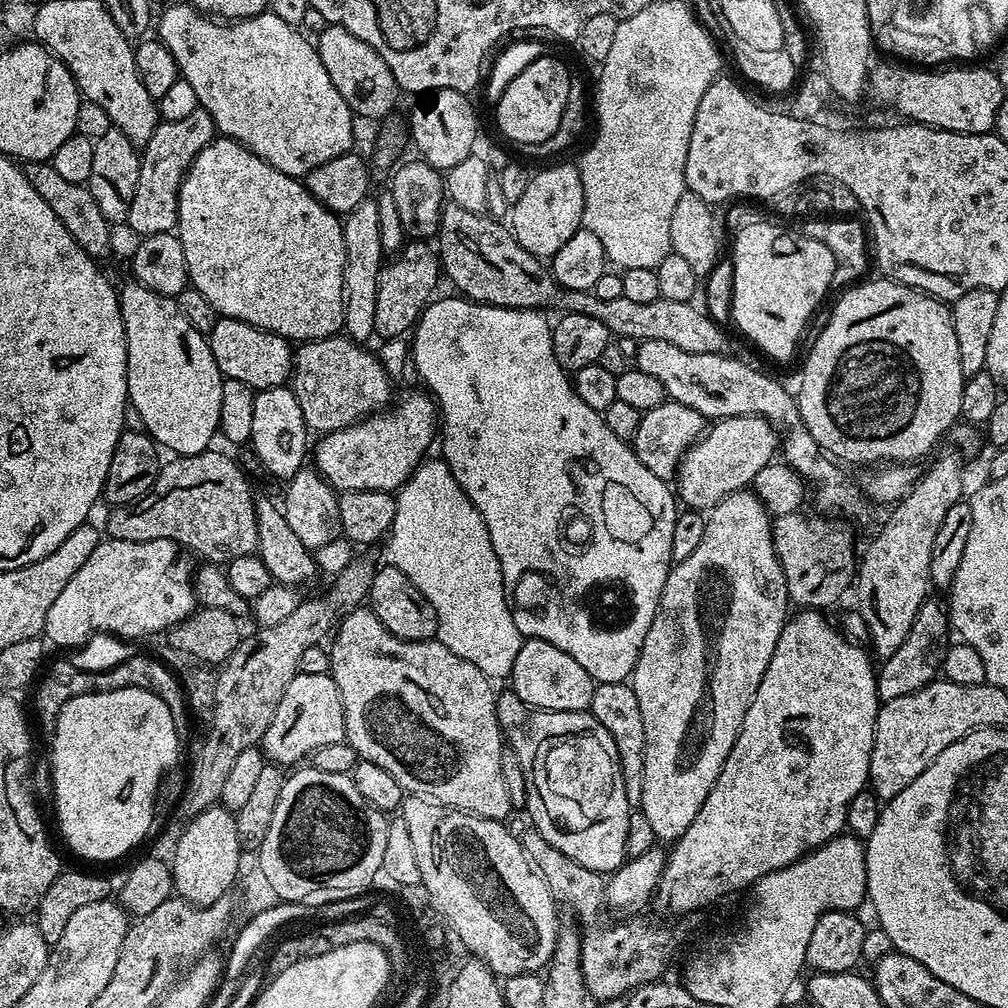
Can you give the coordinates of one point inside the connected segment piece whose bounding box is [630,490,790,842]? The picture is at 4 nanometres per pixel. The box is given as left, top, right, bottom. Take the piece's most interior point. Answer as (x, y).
(713, 634)

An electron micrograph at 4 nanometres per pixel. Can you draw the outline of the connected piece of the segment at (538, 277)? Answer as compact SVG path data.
M451 202L445 203L444 213L440 219L439 240L438 255L443 275L447 279L448 276L452 279L452 284L456 287L453 289L459 295L475 300L478 304L493 304L499 308L534 308L537 310L560 308L561 313L581 312L590 318L598 318L598 322L607 326L613 337L670 342L670 346L678 346L690 354L714 354L727 349L728 336L723 332L725 329L713 321L707 312L699 307L696 309L695 303L670 302L661 299L654 302L634 302L625 296L603 300L591 291L574 292L557 284L556 279L552 277L549 265L541 257L530 254L530 250L526 250L519 244L507 223L485 213L462 210L462 206Z

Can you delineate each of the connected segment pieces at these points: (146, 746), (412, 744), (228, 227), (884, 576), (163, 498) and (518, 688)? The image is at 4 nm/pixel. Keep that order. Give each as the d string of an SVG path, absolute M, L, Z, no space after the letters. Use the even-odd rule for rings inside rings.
M141 688L126 690L110 690L82 694L78 698L70 698L56 719L56 729L50 734L52 740L52 792L56 795L56 820L60 823L60 832L64 840L84 860L116 860L136 848L144 840L144 835L152 828L152 819L156 816L156 795L160 792L160 779L171 770L180 756L182 741L178 738L178 730L174 730L174 718L170 718L170 706L162 702L154 694Z
M361 606L349 612L339 621L335 629L336 641L330 644L332 667L330 675L332 681L338 686L338 694L342 698L342 710L344 711L344 738L353 748L360 760L374 762L374 766L382 766L382 770L390 770L394 778L404 788L405 793L414 796L427 796L429 800L436 801L446 808L455 808L457 812L469 812L471 816L479 816L481 820L507 821L508 815L514 811L514 805L510 798L510 790L506 778L502 778L502 750L506 747L506 741L500 730L498 714L496 713L497 693L492 692L493 681L478 666L466 662L466 658L458 658L454 650L446 650L446 646L439 640L403 640L386 630L382 622L373 614L371 607Z
M217 138L211 140L207 146L194 158L184 175L184 181L178 194L178 218L176 228L182 242L182 250L186 250L186 266L191 287L197 288L214 306L214 310L221 317L229 316L273 332L284 337L289 342L307 342L310 340L324 340L328 336L335 336L344 326L344 267L346 266L346 242L344 241L344 225L341 217L322 206L308 193L307 187L297 177L282 174L282 170L274 170L258 154L244 148L236 140Z
M955 451L952 452L938 457L922 472L907 496L889 511L893 512L889 514L884 529L869 542L865 552L863 549L862 559L854 576L854 593L856 592L856 604L860 614L868 624L867 639L872 642L871 651L877 657L880 655L880 658L887 658L894 654L894 650L898 650L898 646L902 646L902 642L906 642L906 634L910 634L910 626L914 618L918 618L918 610L924 605L924 601L929 599L928 588L933 587L930 558L934 550L934 534L938 534L938 526L942 526L942 518L946 518L950 506L957 504L965 495L964 472L960 469L961 457Z
M209 450L207 452L199 452L193 456L176 456L172 461L165 463L160 469L158 478L154 482L154 486L144 495L140 500L135 500L132 504L118 504L111 509L112 513L108 516L108 532L107 535L113 540L121 540L122 542L134 542L141 544L142 542L150 542L151 540L173 540L181 549L189 548L192 552L197 552L198 555L204 556L205 561L211 562L215 565L227 565L229 560L234 558L242 558L243 556L250 556L256 552L256 543L258 542L258 518L256 517L256 496L254 495L254 484L246 475L243 468L235 459L232 460L224 452L215 452Z
M525 639L523 646L518 650L518 658L514 658L514 670L510 677L511 691L518 694L522 702L526 702L532 708L545 708L551 712L586 712L592 707L592 695L596 689L592 676L565 654L558 650L558 646L550 646L545 640Z

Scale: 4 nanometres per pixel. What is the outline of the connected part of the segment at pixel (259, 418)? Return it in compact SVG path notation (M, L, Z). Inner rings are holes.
M291 387L262 388L254 398L254 430L250 447L258 454L262 466L270 470L277 480L287 482L299 468L305 467L304 455L309 455L308 436L310 429L306 418L302 418L302 406L298 406L298 398Z

